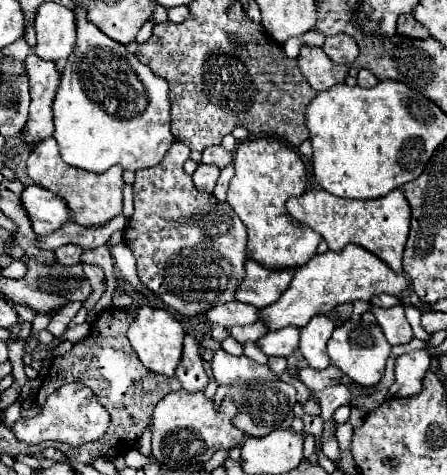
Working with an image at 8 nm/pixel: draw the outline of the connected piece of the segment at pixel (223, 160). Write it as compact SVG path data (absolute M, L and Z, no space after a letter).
M209 146L209 148L205 148L201 162L215 164L219 168L225 168L225 166L233 164L233 154L227 152L223 146Z

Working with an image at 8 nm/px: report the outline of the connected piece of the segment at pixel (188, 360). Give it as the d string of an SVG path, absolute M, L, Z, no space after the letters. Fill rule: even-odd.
M185 336L185 344L183 344L183 358L177 366L175 376L179 378L179 382L183 384L183 390L187 392L199 392L205 390L207 386L207 374L203 370L203 358L199 352L199 344L193 336Z

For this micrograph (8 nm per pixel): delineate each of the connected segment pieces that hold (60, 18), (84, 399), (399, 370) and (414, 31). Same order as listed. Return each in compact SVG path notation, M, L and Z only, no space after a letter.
M53 2L41 4L35 16L37 46L35 52L43 60L51 60L59 70L65 68L75 48L75 16L69 8Z
M65 384L57 392L53 392L45 406L43 412L31 420L19 420L13 424L13 432L21 442L27 444L39 444L43 440L55 440L55 442L67 442L71 446L81 446L93 440L99 440L109 428L109 412L97 402L93 392L79 384Z
M427 348L423 350L413 350L409 354L403 354L401 358L395 360L395 384L389 388L393 396L415 396L421 392L421 380L425 372L429 370L431 356Z
M401 14L399 22L397 22L397 32L403 36L411 36L411 38L427 38L429 32L425 26L417 24L417 20L413 18L413 14Z

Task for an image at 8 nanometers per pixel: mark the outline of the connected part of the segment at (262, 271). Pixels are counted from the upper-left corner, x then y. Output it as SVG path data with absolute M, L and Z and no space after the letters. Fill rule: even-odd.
M253 260L245 262L247 276L237 288L235 300L253 304L257 308L265 308L273 304L289 286L295 268L279 268L279 270L269 270Z

